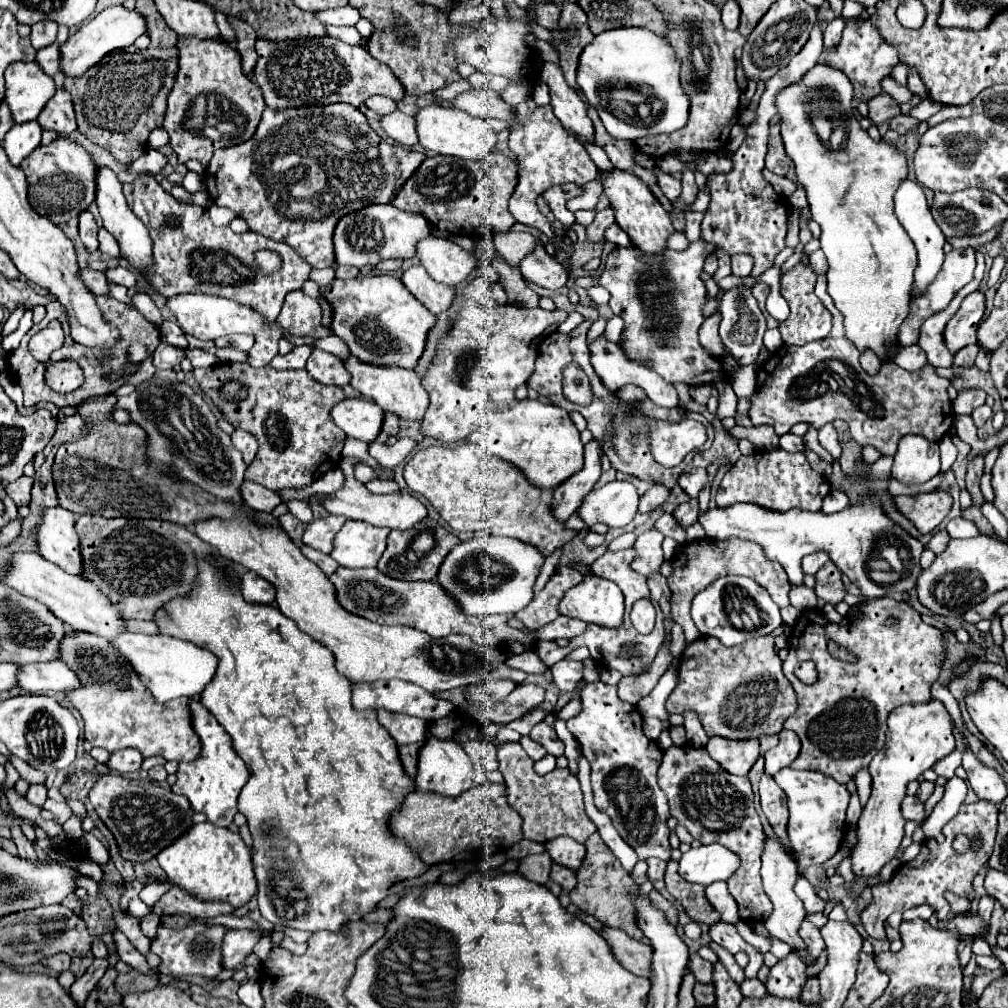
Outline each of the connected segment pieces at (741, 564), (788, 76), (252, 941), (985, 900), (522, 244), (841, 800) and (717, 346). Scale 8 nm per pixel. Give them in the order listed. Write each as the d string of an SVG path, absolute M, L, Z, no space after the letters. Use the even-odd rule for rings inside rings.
M701 539L701 541L691 541L679 547L679 551L675 553L675 571L669 575L669 587L671 587L671 615L673 621L679 623L685 629L685 643L693 643L699 637L699 631L695 627L695 623L691 621L689 615L689 607L691 607L691 599L709 583L717 581L719 577L725 575L745 575L755 579L761 587L765 587L771 595L771 599L783 609L789 607L789 581L787 575L783 571L783 567L779 567L779 563L769 561L763 551L759 551L759 547L755 547L755 543L719 543L715 539Z
M817 15L817 21L813 25L811 37L807 39L805 47L789 61L787 67L779 69L767 83L765 93L759 99L757 107L757 119L747 129L747 139L743 145L733 153L733 169L729 173L711 173L707 177L707 187L711 193L709 207L705 211L703 223L701 223L701 239L713 245L715 249L725 251L727 255L739 255L747 253L753 257L753 271L751 275L757 277L763 271L767 271L773 265L775 255L785 247L785 235L787 235L787 219L789 219L789 201L787 197L781 197L771 183L763 177L763 165L767 155L767 137L769 137L769 119L777 113L773 105L773 97L779 89L787 87L793 81L799 81L805 71L809 71L813 65L821 61L823 55L823 29L821 29L821 17Z
M251 929L227 931L223 939L223 967L235 969L239 963L243 963L247 955L253 951L253 947L259 943L259 939L261 939L259 931L251 931Z
M989 895L983 896L978 905L978 914L981 919L988 925L991 919L995 899Z
M507 231L507 233L495 233L493 235L493 247L499 251L501 257L505 257L505 261L509 265L519 265L521 257L527 251L531 251L535 241L537 241L537 237L533 237L531 233Z
M783 769L775 775L775 781L779 781L779 787L785 791L789 799L789 825L787 825L787 837L791 845L791 853L797 859L799 877L795 883L795 893L803 901L807 915L811 913L823 913L827 899L821 899L813 885L805 879L803 871L811 865L821 865L827 859L831 859L843 841L845 835L845 809L849 805L849 791L845 785L837 783L835 779L827 775L819 775L815 771L795 771L795 769Z
M717 309L713 315L709 315L705 319L705 323L699 329L699 341L701 341L701 345L707 347L713 355L721 355L723 353L723 345L721 345L719 333L717 333L719 319L721 319L721 315L719 315L719 309Z

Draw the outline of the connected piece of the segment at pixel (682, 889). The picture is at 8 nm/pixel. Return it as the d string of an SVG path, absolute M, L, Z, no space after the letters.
M669 859L667 863L667 871L665 871L665 885L667 891L683 905L683 909L687 911L687 915L697 921L697 923L715 923L719 921L719 913L709 905L709 901L705 899L703 893L703 885L695 885L695 883L687 883L679 873L677 873L677 861Z

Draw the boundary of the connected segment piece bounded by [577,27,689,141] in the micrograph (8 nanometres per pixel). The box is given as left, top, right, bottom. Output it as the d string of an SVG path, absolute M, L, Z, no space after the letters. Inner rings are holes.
M625 27L625 29L611 29L611 31L603 31L601 35L595 35L595 39L583 49L583 53L579 57L577 85L583 89L587 101L599 111L599 117L601 117L607 133L613 135L615 139L637 141L647 135L677 131L679 127L683 127L687 123L689 99L679 83L677 55L675 55L673 47L663 43L659 35L655 35L647 29ZM623 79L655 79L655 97L661 99L665 107L653 125L633 127L631 123L627 123L621 117L617 117L615 113L611 113L607 109L607 103L603 103L601 93L605 93L605 85L611 85L611 83L623 81Z

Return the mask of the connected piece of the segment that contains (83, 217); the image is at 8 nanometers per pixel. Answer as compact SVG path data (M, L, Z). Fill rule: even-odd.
M83 211L79 215L79 237L85 245L85 249L89 253L95 253L99 249L99 241L97 241L97 223L93 219L93 215L89 211Z

